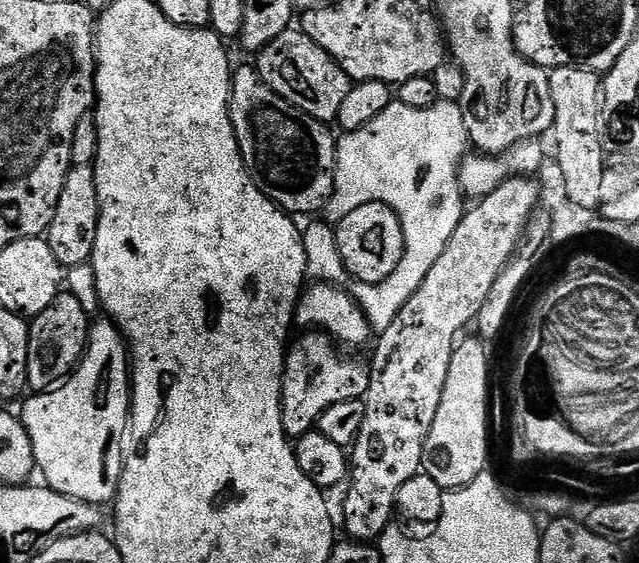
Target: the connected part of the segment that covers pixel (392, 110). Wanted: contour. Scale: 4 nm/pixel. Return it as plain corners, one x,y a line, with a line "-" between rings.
439,100
428,110
391,102
388,110
376,114
368,126
360,126
355,132
342,132
337,137
334,192
325,206
324,216
337,222
360,206
383,204
398,215
404,234
406,249
390,278
379,284
363,284
352,292
354,301
368,318
371,333
380,334
396,322
396,314
420,290
424,278
428,278
428,270
436,266
440,254
444,254
444,246
448,246
448,238
460,226
464,197
458,181
458,165
470,147
461,103
453,100

